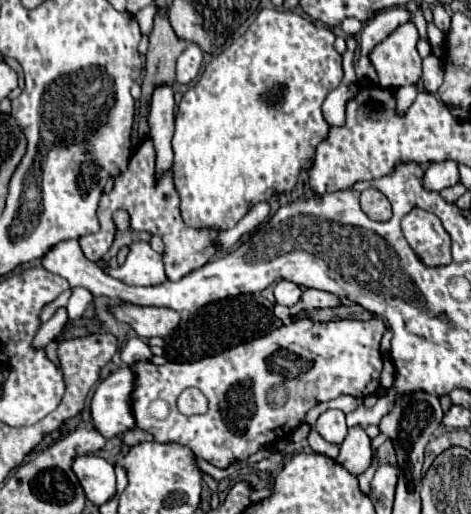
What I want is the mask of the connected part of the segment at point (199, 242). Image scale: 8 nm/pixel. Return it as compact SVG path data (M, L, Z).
M143 140L137 150L129 158L129 166L125 172L121 172L115 178L113 190L103 192L101 196L101 230L97 234L85 234L79 238L81 250L87 260L99 262L105 252L111 248L115 238L115 224L113 224L113 212L125 210L131 220L131 230L145 230L151 234L157 234L163 238L167 246L167 278L169 280L181 280L189 272L205 266L215 254L217 246L215 240L219 236L219 230L213 228L187 228L181 214L179 214L179 194L175 190L173 172L167 170L159 180L155 176L155 146L153 140Z

